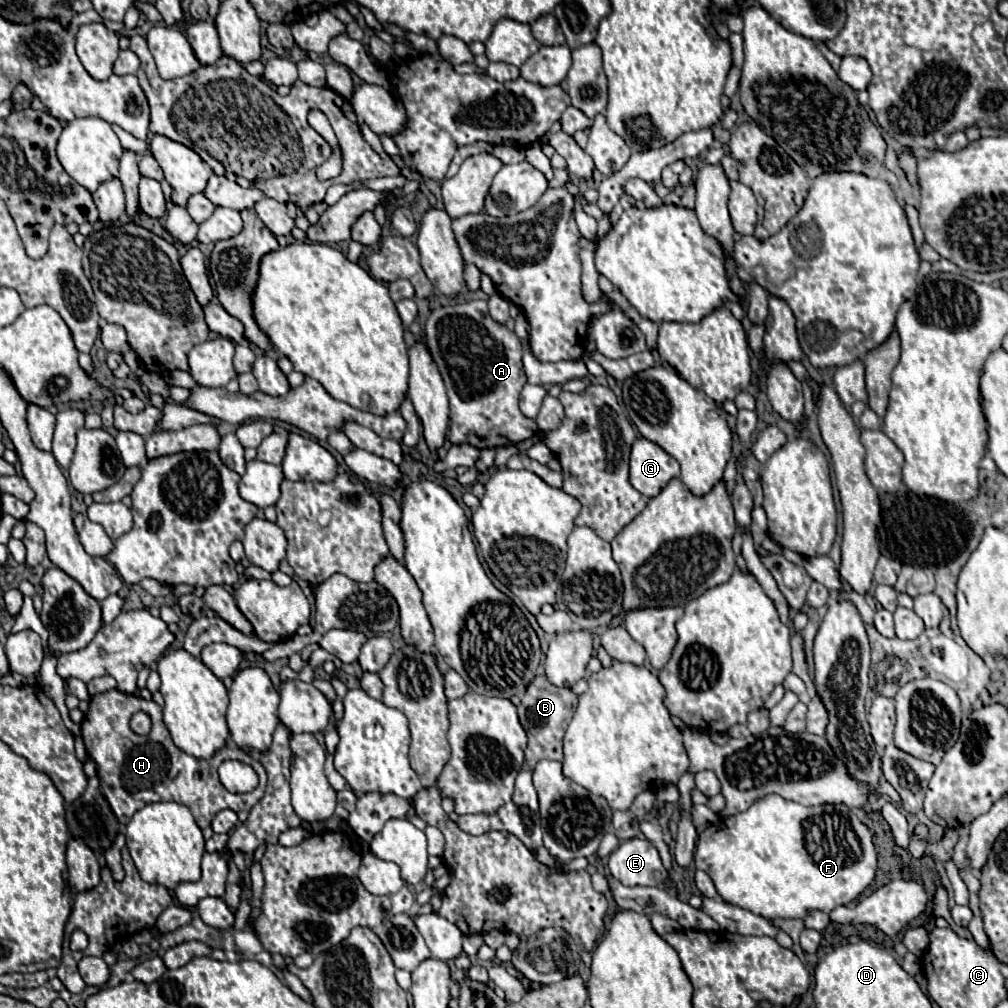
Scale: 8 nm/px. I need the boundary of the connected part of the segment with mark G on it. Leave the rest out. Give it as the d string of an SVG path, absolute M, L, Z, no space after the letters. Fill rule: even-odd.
M638 437L630 455L630 483L640 493L654 497L672 479L680 477L678 461L660 445Z

